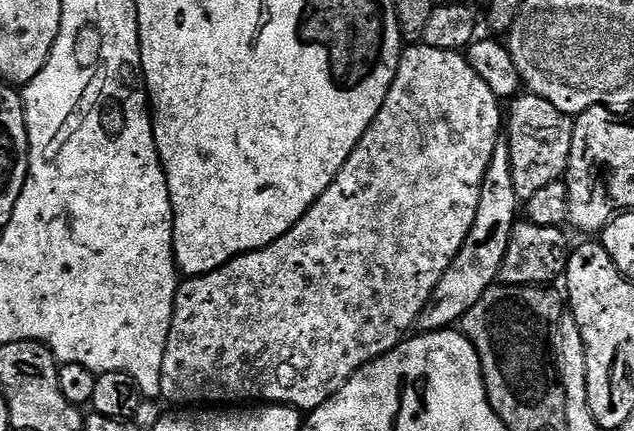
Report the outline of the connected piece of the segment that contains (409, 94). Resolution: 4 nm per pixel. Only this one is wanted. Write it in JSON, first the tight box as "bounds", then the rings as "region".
{"bounds":[160,42,502,410],"region":[[[422,42],[405,47],[400,53],[400,65],[386,94],[386,102],[382,102],[374,122],[334,182],[312,203],[308,213],[270,246],[256,252],[245,252],[218,270],[185,279],[177,287],[166,354],[162,358],[160,396],[168,399],[172,406],[236,406],[241,402],[263,402],[311,410],[325,404],[359,368],[365,368],[371,360],[377,360],[390,349],[397,348],[400,341],[413,331],[420,319],[420,311],[428,304],[442,274],[446,274],[474,226],[474,218],[478,214],[480,183],[482,178],[486,178],[486,166],[490,166],[490,158],[494,158],[494,150],[502,140],[500,104],[501,101],[490,90],[490,86],[486,86],[486,82],[474,74],[460,52],[438,50]]]}

